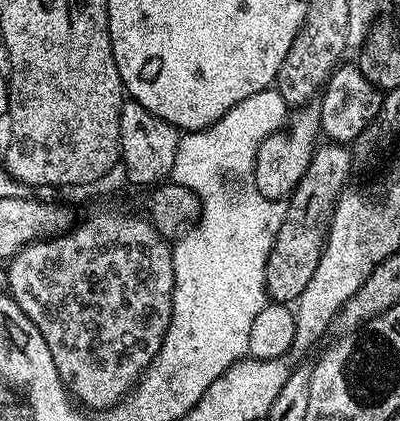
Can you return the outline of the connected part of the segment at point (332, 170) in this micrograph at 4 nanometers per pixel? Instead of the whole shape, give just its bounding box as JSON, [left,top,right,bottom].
[264,141,352,305]

